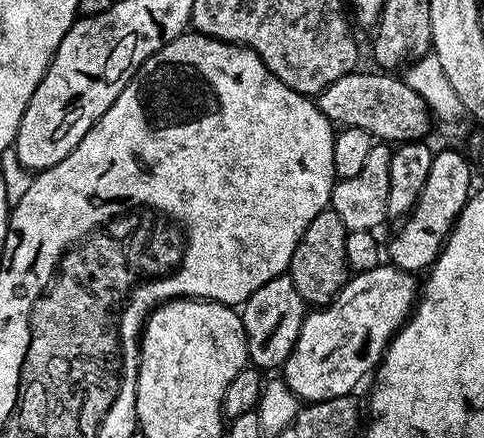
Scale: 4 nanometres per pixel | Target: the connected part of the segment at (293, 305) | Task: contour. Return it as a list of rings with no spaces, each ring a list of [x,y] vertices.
[[[282,275],[263,283],[259,291],[255,291],[245,300],[240,310],[249,348],[249,361],[262,371],[280,370],[299,339],[299,331],[305,322],[306,312],[307,304],[300,297],[288,275]]]

